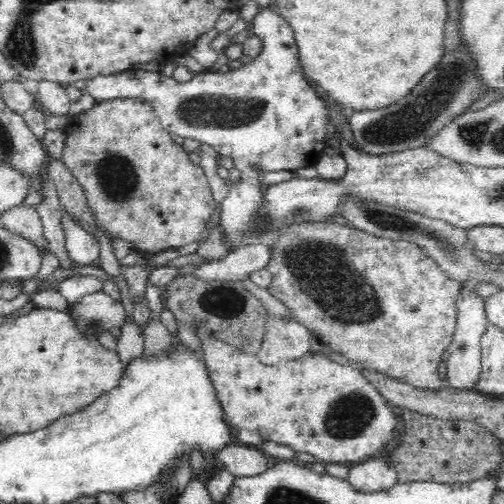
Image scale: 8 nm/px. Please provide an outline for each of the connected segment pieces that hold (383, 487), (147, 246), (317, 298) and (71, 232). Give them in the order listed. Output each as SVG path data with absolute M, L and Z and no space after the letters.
M371 458L364 463L350 465L347 481L364 493L389 491L397 483L397 473L381 458Z
M140 99L97 102L90 110L71 115L64 131L74 144L66 144L60 159L80 183L87 205L107 235L133 242L139 252L154 253L180 248L201 238L215 208L209 180L204 169L188 159L188 151L164 130L149 104Z
M305 223L301 226L286 227L277 238L277 242L268 245L273 259L266 268L272 273L272 284L268 286L270 294L283 302L290 310L292 318L315 332L324 343L330 344L332 351L340 352L350 362L358 362L363 368L378 370L392 379L401 380L411 387L423 391L440 391L446 384L438 375L438 366L442 362L442 354L452 342L457 327L457 296L461 292L462 283L452 280L443 274L440 267L416 244L405 240L390 240L381 236L372 236L354 226L341 226L337 223Z
M64 213L61 218L65 236L65 250L73 262L88 264L100 256L98 240L83 230L73 217Z

